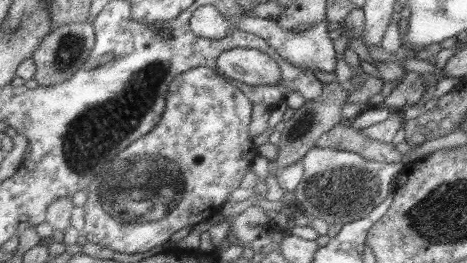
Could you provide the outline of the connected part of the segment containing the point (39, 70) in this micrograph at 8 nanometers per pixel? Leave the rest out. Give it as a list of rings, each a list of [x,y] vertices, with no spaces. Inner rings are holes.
[[[88,20],[61,24],[41,39],[31,59],[35,65],[32,76],[38,85],[49,86],[59,84],[73,76],[73,73],[85,63],[94,45],[94,28]]]

